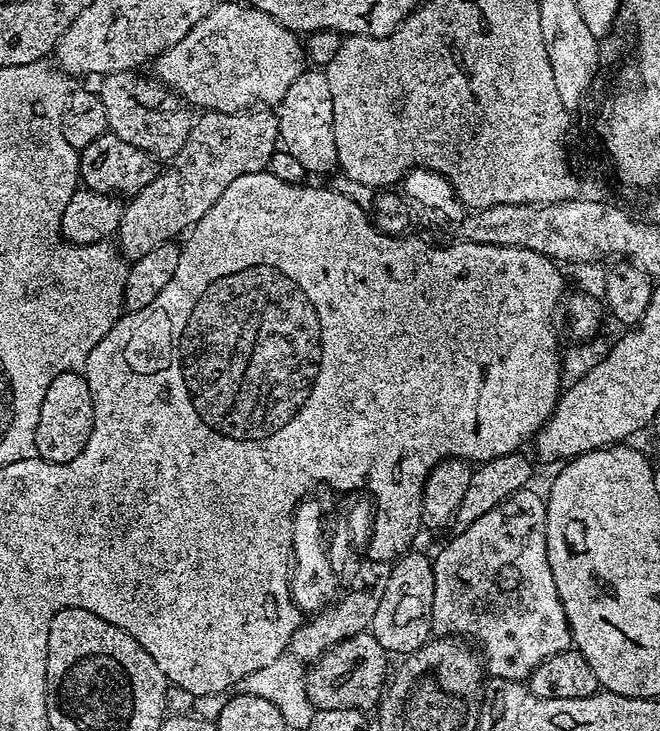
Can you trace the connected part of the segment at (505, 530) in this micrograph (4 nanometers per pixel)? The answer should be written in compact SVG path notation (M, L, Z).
M531 487L523 488L510 494L492 510L486 510L482 518L475 520L464 532L456 532L453 540L434 556L434 610L432 611L432 627L440 636L467 638L478 645L479 655L489 677L497 676L503 680L527 681L535 668L550 656L573 647L572 631L566 618L566 610L562 598L558 594L558 586L554 582L554 574L550 570L548 551L546 550L546 500L543 495L532 492Z

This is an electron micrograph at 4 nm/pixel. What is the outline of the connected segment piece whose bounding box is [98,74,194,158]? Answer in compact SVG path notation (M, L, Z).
M116 74L103 77L101 84L104 85L98 88L98 95L106 106L108 131L122 138L122 142L130 142L130 146L146 150L146 154L151 156L157 158L177 156L190 138L190 130L194 123L193 109L183 103L176 104L173 108L151 108L150 105L143 104L134 93L128 92L127 86L120 84L118 77Z

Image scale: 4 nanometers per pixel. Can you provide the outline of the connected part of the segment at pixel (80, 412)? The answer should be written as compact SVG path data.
M83 371L63 372L50 382L50 390L42 398L42 410L36 431L36 456L50 462L70 462L86 450L94 430L94 398Z

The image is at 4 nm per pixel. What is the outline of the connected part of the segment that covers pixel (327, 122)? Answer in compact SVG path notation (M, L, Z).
M318 68L305 69L302 75L291 83L278 106L278 119L279 141L283 149L293 154L307 173L331 173L335 169L337 146L334 142L333 98L325 71Z

